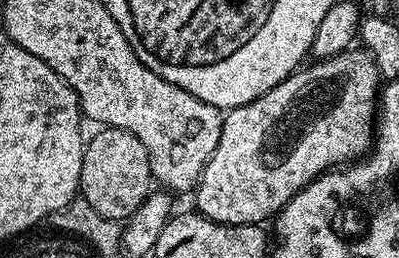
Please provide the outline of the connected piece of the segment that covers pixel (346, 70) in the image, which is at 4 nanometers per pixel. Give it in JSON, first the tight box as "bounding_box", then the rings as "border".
{"bounding_box":[196,47,380,225],"border":[[[354,47],[340,55],[329,57],[326,61],[315,60],[310,64],[291,73],[279,85],[272,87],[272,91],[268,91],[264,95],[252,99],[252,103],[244,103],[240,107],[229,110],[223,116],[220,143],[216,143],[216,151],[212,151],[212,159],[208,159],[208,163],[204,167],[204,171],[200,175],[196,186],[196,194],[198,193],[198,205],[196,205],[196,209],[203,217],[212,219],[216,223],[224,223],[225,225],[256,225],[269,222],[271,219],[277,217],[280,210],[296,194],[304,187],[308,187],[308,183],[315,181],[322,173],[365,158],[371,152],[376,136],[376,110],[380,105],[380,74],[370,54],[361,47]]]}

